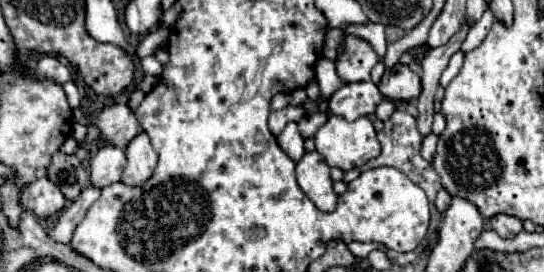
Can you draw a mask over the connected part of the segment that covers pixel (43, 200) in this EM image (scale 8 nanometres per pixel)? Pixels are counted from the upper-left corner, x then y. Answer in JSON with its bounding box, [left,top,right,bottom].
[26,176,66,220]

